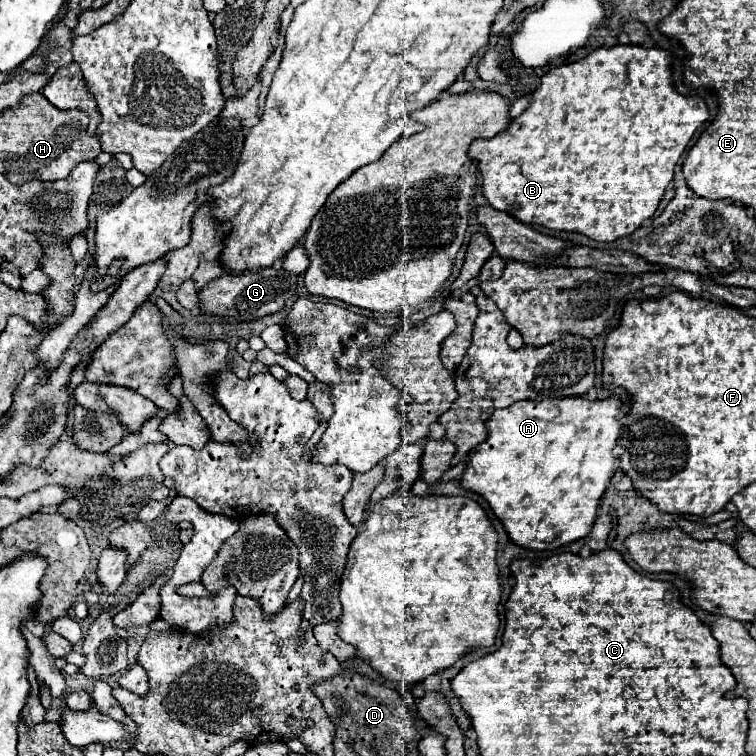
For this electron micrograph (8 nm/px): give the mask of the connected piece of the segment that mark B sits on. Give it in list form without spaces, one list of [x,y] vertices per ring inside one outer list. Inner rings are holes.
[[[617,44],[613,48],[599,48],[585,56],[583,60],[577,60],[573,64],[563,64],[557,68],[551,68],[543,80],[541,86],[533,92],[529,108],[511,122],[507,130],[493,138],[477,138],[469,154],[479,162],[479,172],[483,176],[483,196],[489,200],[489,204],[497,210],[503,210],[511,216],[515,216],[523,224],[539,224],[551,230],[567,230],[567,232],[581,232],[593,240],[599,242],[611,242],[619,236],[627,236],[635,232],[647,218],[651,218],[665,194],[667,184],[673,180],[673,168],[683,154],[685,146],[693,138],[693,132],[707,120],[709,110],[703,98],[699,96],[683,96],[673,86],[673,74],[671,74],[671,52],[663,48],[643,48],[639,44]]]

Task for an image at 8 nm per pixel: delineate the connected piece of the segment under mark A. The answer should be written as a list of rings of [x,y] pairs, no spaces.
[[[567,396],[541,402],[525,400],[509,408],[497,408],[487,420],[487,440],[469,454],[461,486],[481,494],[503,522],[511,540],[523,548],[555,550],[563,544],[581,540],[591,532],[601,496],[615,474],[611,450],[621,438],[621,416],[619,396],[609,396],[605,400],[591,400],[589,396]]]

